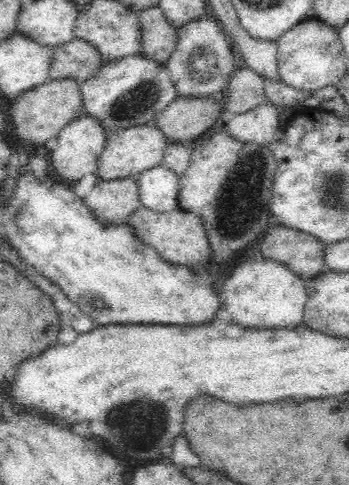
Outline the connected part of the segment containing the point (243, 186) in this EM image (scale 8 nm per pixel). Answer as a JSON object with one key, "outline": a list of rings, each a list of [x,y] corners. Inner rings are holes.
{"outline":[[[225,124],[221,132],[212,135],[209,139],[197,140],[189,165],[184,171],[184,175],[179,176],[178,208],[196,213],[196,216],[202,218],[210,249],[212,249],[210,260],[216,264],[228,261],[234,253],[244,249],[248,243],[252,243],[264,231],[272,227],[270,204],[273,175],[276,170],[277,163],[269,145],[254,145],[253,143],[236,141],[227,134]]]}

